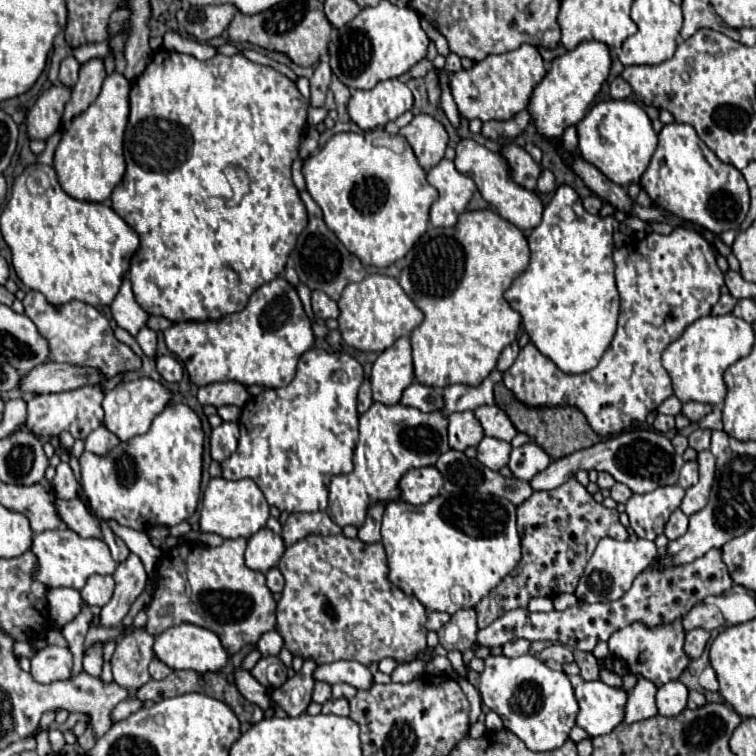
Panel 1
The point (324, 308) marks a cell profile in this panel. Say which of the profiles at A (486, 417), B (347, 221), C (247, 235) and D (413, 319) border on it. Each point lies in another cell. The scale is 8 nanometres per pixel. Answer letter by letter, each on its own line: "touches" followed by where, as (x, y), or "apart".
A: apart
B: apart
C: apart
D: touches (338, 308)

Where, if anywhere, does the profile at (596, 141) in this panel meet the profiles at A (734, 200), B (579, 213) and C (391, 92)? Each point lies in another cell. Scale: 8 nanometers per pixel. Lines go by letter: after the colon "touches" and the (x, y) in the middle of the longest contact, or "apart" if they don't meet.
A: touches (650, 160)
B: apart
C: apart

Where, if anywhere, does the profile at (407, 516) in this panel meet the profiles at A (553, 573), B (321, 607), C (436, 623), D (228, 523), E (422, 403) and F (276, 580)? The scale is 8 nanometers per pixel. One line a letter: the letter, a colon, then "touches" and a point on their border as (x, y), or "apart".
A: touches (517, 562)
B: touches (397, 585)
C: touches (440, 610)
D: apart
E: apart
F: apart

